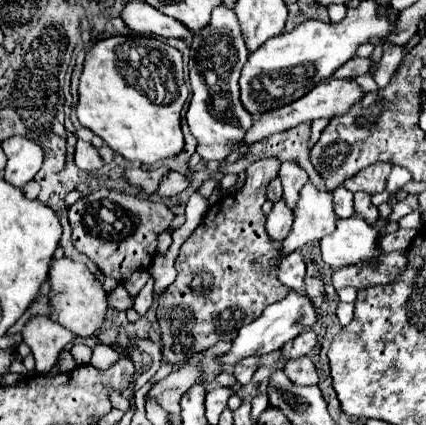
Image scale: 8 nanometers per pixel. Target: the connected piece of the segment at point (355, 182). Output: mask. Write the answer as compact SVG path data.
M376 162L374 166L368 166L360 172L356 172L352 178L348 178L342 186L350 192L368 192L368 194L378 194L384 192L386 186L386 176L390 174L392 164L386 162Z

